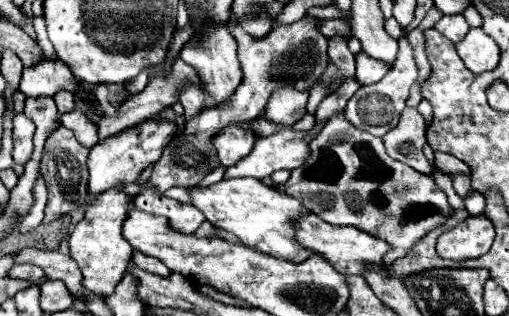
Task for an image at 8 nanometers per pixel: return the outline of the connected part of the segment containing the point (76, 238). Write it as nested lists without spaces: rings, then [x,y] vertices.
[[[112,187],[112,191],[102,191],[100,195],[96,195],[96,199],[92,199],[88,203],[84,219],[70,233],[70,239],[68,239],[70,257],[82,269],[84,287],[94,293],[110,295],[114,291],[116,283],[122,279],[122,275],[128,269],[134,249],[122,235],[122,223],[128,217],[132,199],[134,197],[128,195],[124,191],[124,187]]]

